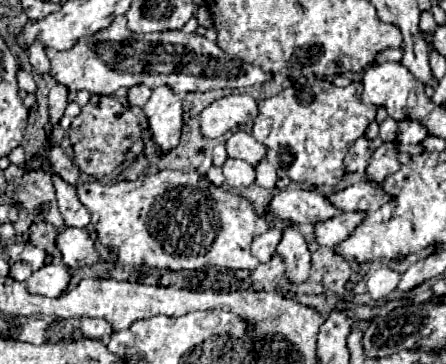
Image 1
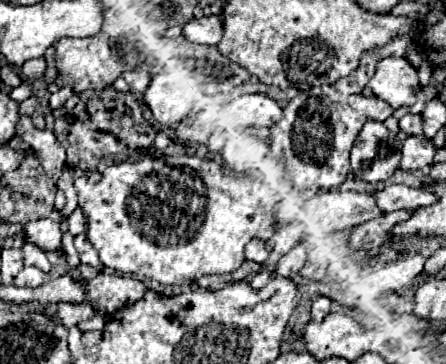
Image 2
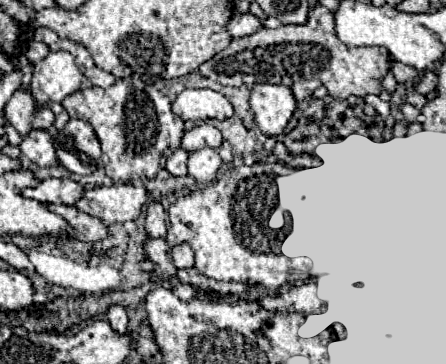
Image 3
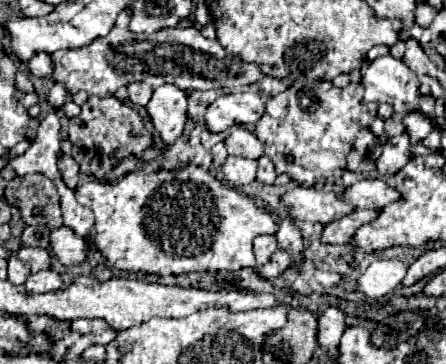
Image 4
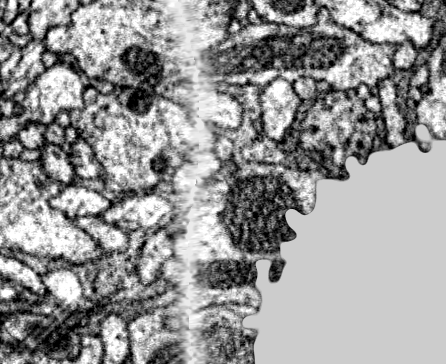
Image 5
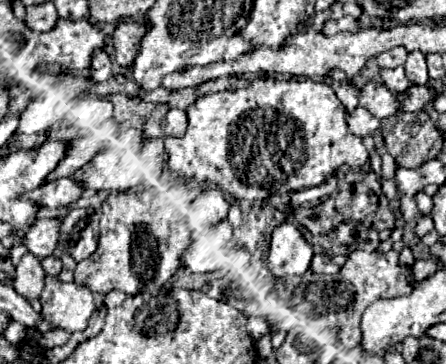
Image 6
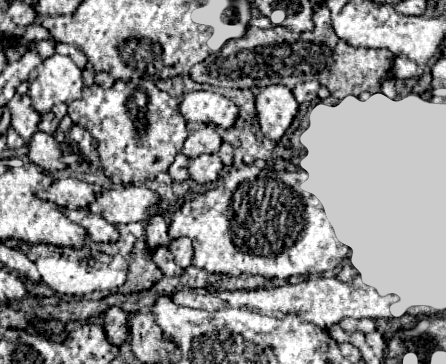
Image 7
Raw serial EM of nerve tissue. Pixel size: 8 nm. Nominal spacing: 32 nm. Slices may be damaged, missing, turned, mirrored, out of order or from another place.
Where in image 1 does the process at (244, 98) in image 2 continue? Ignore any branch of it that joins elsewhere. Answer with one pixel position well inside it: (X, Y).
(231, 111)

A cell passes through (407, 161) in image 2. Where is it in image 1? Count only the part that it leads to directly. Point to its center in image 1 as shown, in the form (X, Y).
(384, 161)

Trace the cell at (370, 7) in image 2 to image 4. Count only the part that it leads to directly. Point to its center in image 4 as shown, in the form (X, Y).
(396, 0)

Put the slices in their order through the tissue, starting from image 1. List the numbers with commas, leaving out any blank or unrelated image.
1, 5, 4, 7, 6, 3, 2

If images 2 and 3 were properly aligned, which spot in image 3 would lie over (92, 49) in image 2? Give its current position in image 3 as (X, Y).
(347, 56)

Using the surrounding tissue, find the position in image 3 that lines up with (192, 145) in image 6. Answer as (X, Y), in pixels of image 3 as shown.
(195, 229)

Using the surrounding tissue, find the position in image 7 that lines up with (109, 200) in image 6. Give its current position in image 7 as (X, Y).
(113, 177)

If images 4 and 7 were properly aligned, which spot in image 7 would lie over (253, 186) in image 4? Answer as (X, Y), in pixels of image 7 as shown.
(192, 186)

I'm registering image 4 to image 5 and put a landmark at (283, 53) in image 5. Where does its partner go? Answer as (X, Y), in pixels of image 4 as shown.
(161, 59)

